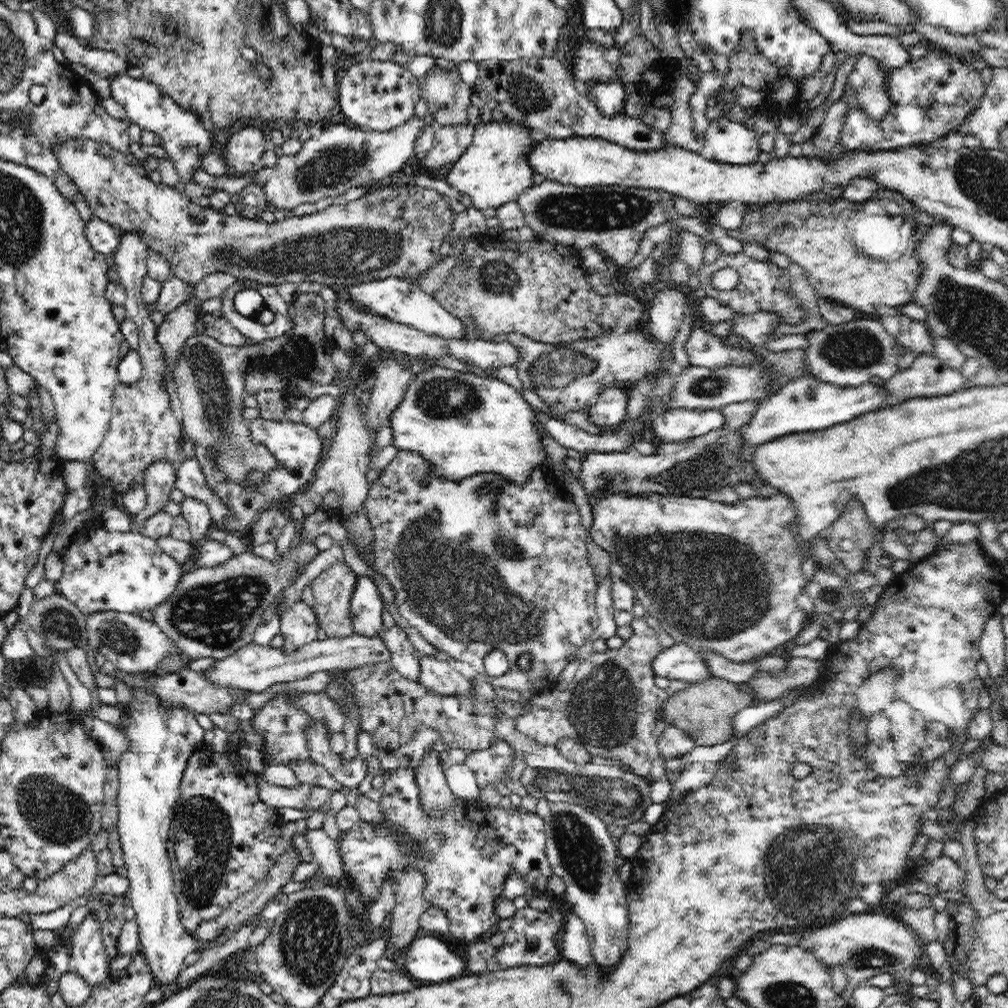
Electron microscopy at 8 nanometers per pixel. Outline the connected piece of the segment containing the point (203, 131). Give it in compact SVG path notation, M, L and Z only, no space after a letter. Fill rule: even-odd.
M120 72L120 74L116 74L116 76L112 76L112 78L108 79L110 80L110 96L114 97L116 101L122 104L122 107L124 107L126 111L128 122L137 124L143 130L151 130L158 136L160 146L168 152L172 164L175 166L176 170L178 170L180 180L182 180L182 182L194 182L194 172L202 168L200 156L206 156L210 150L214 150L214 134L212 134L208 128L204 128L200 116L196 115L194 109L176 103L176 100L172 99L172 96L164 94L162 89L153 82L135 79L128 76L127 72Z

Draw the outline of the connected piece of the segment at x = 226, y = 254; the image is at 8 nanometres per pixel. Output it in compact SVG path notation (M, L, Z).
M86 138L66 140L56 146L55 154L64 172L76 183L80 194L86 197L95 217L140 237L150 251L164 256L176 278L190 285L216 272L266 285L318 282L335 289L347 289L358 283L389 277L414 278L414 274L424 274L424 270L432 269L442 260L440 248L454 224L454 212L442 194L434 189L404 184L390 184L372 190L346 206L330 206L316 214L294 215L280 222L256 222L256 219L222 214L222 210L212 210L210 206L202 208L195 200L187 198L184 192L140 175L124 153L114 150L109 144Z

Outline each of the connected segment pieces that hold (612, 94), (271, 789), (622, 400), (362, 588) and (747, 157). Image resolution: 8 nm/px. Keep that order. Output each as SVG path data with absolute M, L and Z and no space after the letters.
M622 82L596 83L588 92L587 97L599 108L605 117L624 115L626 93Z
M260 775L260 800L276 808L294 808L294 810L304 810L308 807L311 785L298 784L292 788L283 786L272 786Z
M610 387L603 390L586 409L588 419L601 428L619 427L626 418L628 395L624 388Z
M363 576L356 578L356 588L350 600L355 634L374 638L382 632L382 600L371 579Z
M722 116L711 121L705 130L701 155L726 164L758 163L764 159L759 135L746 125Z

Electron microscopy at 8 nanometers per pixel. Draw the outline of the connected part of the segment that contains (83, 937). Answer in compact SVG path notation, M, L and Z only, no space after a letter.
M87 914L88 918L82 920L77 930L74 932L70 949L70 972L79 974L92 987L104 984L107 977L110 975L108 969L108 957L105 955L105 947L103 940L99 935L99 924L91 918L91 914Z

